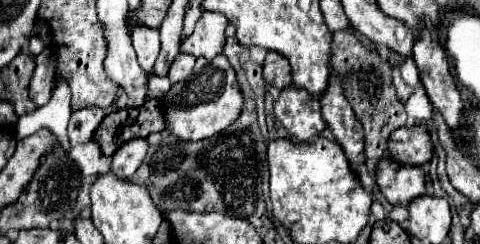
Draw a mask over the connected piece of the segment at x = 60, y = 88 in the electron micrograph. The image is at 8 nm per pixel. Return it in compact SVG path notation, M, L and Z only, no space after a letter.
M58 82L52 90L52 98L48 104L40 106L38 110L24 114L24 118L16 124L16 140L19 141L40 128L50 128L52 134L60 140L64 150L70 150L66 128L70 120L70 88L66 82Z

